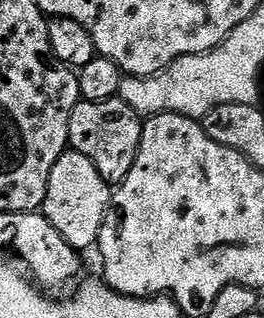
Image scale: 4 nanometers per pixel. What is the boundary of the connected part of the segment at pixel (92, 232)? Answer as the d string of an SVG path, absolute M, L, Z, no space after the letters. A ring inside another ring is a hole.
M68 148L57 164L53 164L53 172L49 172L49 188L45 188L41 213L75 251L84 252L99 241L101 224L105 224L105 216L111 207L112 193L112 183L97 172L97 164L93 164L89 156L81 156L81 152Z

